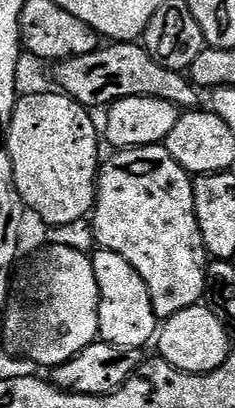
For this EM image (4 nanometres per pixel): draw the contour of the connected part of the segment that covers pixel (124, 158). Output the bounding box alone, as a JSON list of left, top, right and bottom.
[90,144,210,321]

